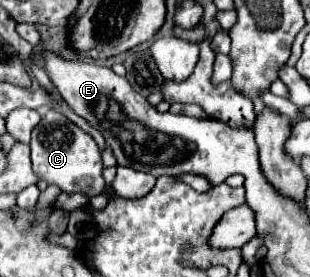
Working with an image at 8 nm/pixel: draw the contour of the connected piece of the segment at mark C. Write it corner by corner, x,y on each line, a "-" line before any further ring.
49,110
45,118
39,122
39,126
33,130
31,160
33,172
41,180
59,186
63,192
81,192
89,198
105,192
99,146
87,132
83,132
79,126
75,126
71,120
67,120
63,114
55,110

